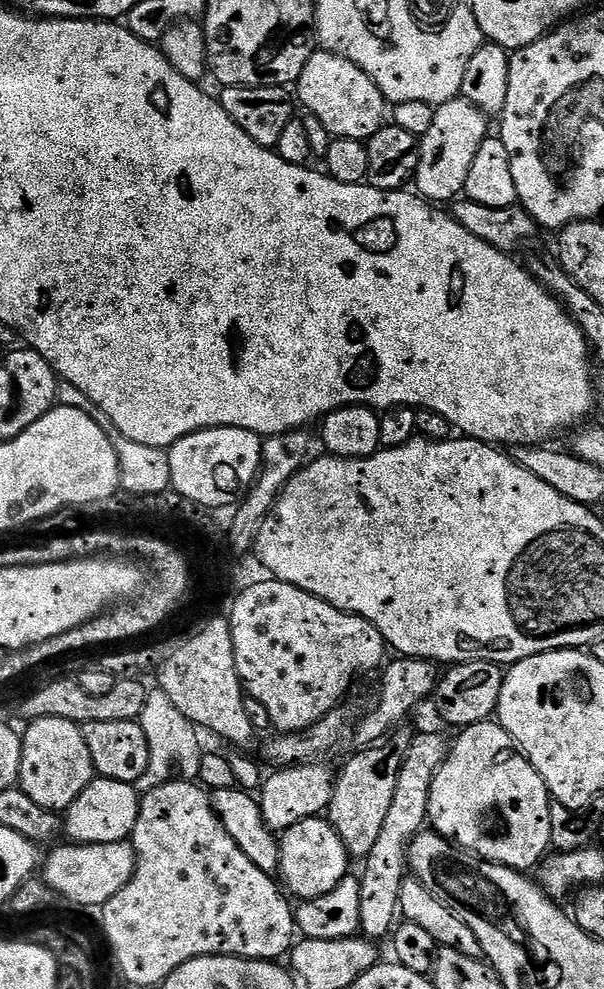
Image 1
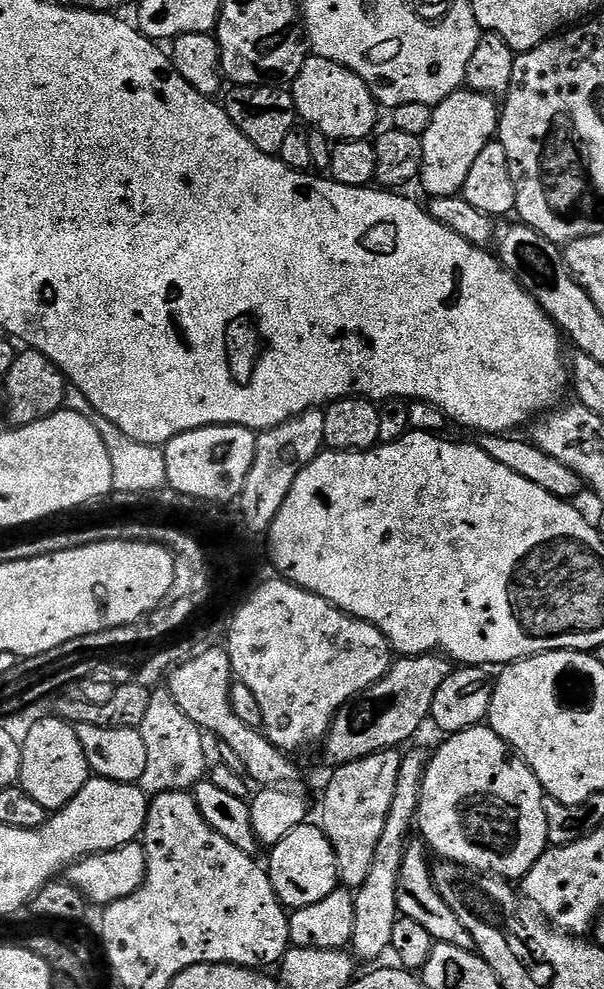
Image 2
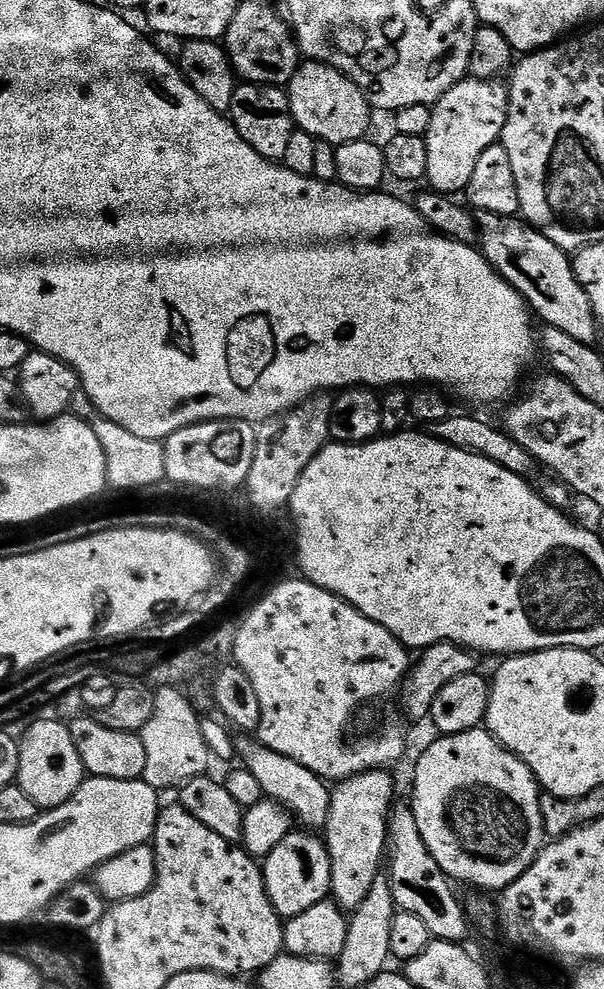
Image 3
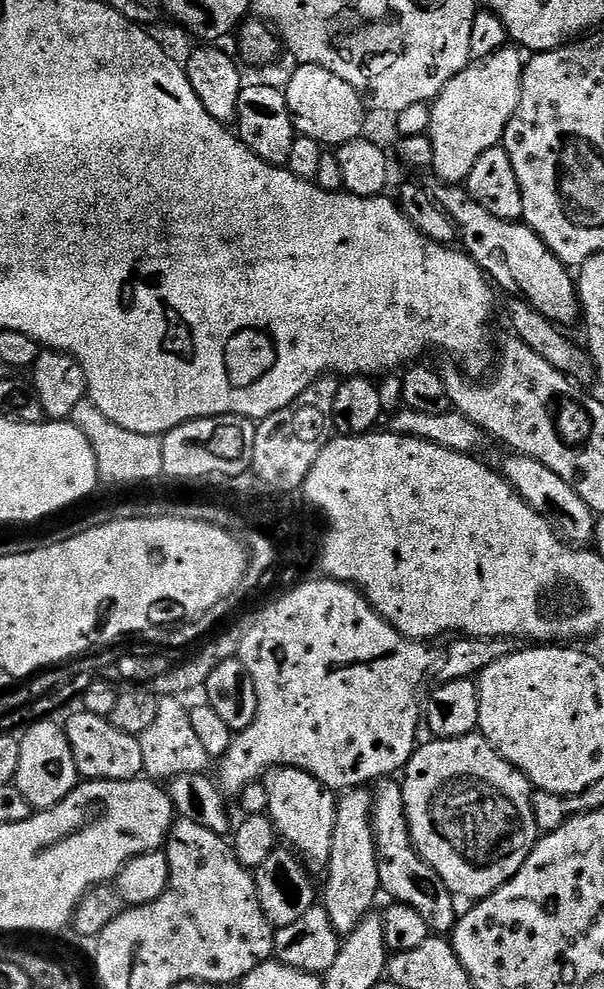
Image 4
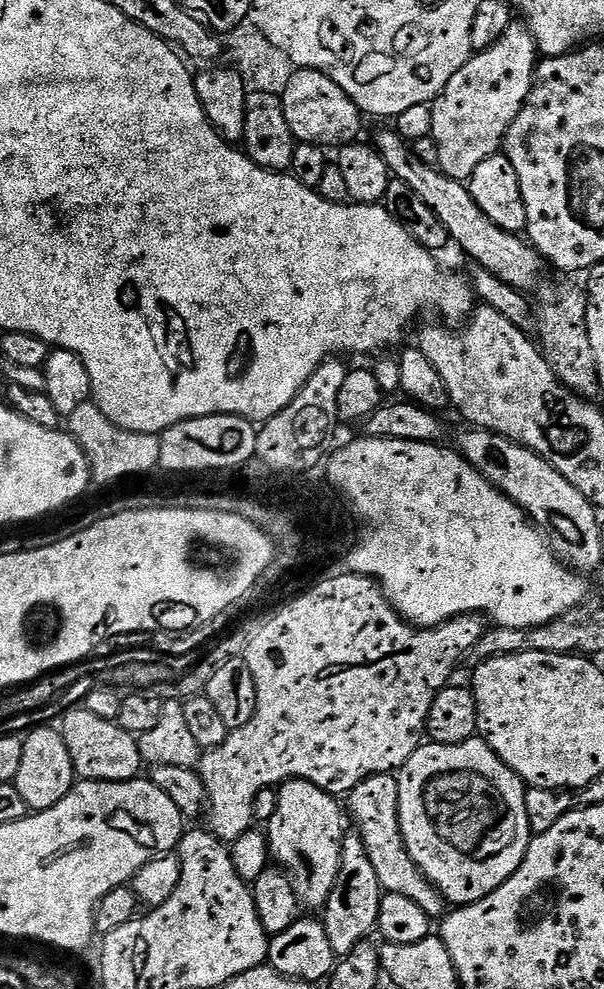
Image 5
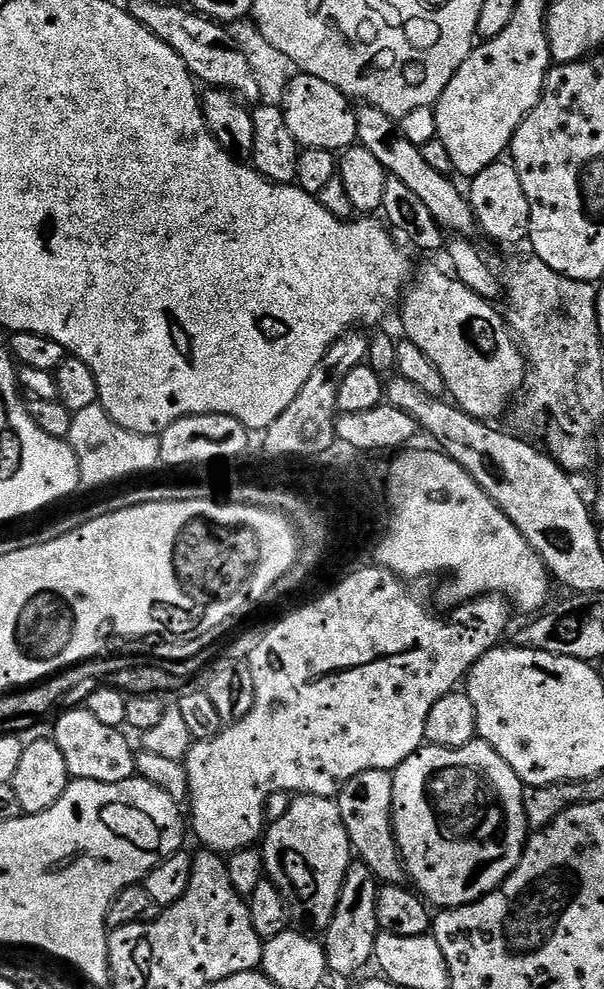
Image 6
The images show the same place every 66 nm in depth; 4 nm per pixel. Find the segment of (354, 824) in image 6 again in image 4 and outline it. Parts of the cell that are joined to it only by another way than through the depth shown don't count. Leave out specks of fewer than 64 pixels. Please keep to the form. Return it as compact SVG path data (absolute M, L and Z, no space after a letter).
M385 778L374 788L374 827L376 829L376 853L378 854L378 878L383 895L397 904L414 906L429 930L436 934L448 934L456 927L458 911L457 897L438 878L438 870L430 866L418 854L412 841L410 826L406 818L406 802L403 787L395 779Z

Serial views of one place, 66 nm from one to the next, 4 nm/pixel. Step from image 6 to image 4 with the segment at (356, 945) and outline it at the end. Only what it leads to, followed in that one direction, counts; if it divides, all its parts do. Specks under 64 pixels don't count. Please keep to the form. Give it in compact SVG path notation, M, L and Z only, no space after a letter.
M367 787L353 788L339 797L334 822L334 846L330 850L328 881L322 884L322 906L330 914L330 922L341 938L352 931L375 908L376 895L381 895L374 827L374 796Z

